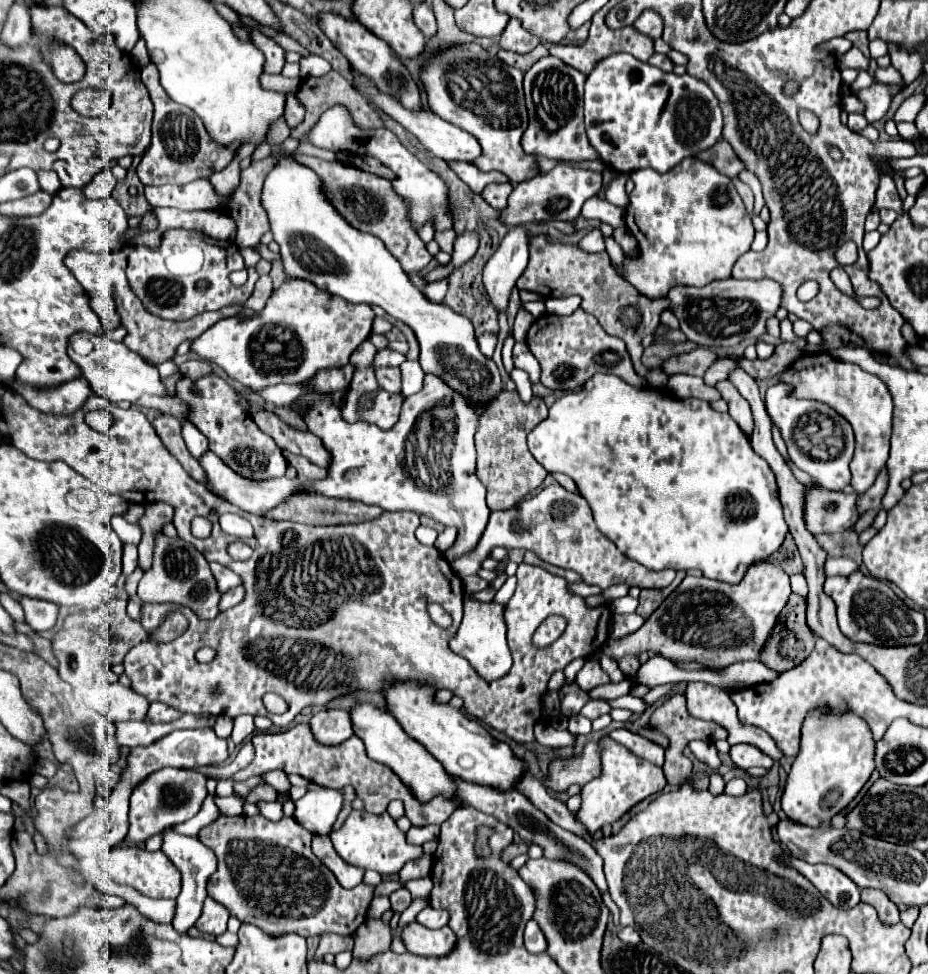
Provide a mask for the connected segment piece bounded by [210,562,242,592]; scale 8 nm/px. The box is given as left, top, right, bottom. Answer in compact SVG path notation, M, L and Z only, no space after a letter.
M210 562L210 568L212 568L212 574L214 574L216 582L218 582L218 590L220 592L228 592L230 588L236 588L236 586L242 584L240 582L240 576L234 574L232 570L228 570L226 566L220 566L216 562Z

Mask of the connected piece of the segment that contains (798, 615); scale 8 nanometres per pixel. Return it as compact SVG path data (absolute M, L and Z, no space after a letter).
M792 596L764 644L760 662L782 674L804 662L814 650L814 634L806 624L806 600Z

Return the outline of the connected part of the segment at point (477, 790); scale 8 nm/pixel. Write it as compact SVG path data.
M454 778L456 782L456 794L458 798L466 804L472 806L484 814L492 814L496 816L500 822L508 824L510 828L514 828L514 832L520 834L520 838L526 844L538 844L544 848L544 856L546 858L556 858L556 860L568 860L578 864L582 870L586 870L592 880L596 882L596 886L600 888L600 892L608 890L608 884L604 880L604 870L602 870L602 862L600 862L600 854L594 850L592 844L588 844L584 838L562 830L560 826L556 826L552 820L548 820L544 816L544 812L536 810L536 806L532 806L532 802L528 802L526 796L522 796L518 790L496 790L492 786L476 786L474 782L464 782L460 778Z

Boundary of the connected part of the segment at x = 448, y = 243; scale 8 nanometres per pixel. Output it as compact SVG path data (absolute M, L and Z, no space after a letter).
M442 230L442 232L436 232L434 240L440 244L440 250L442 252L452 252L452 244L454 244L454 238L456 238L456 232L454 230Z

